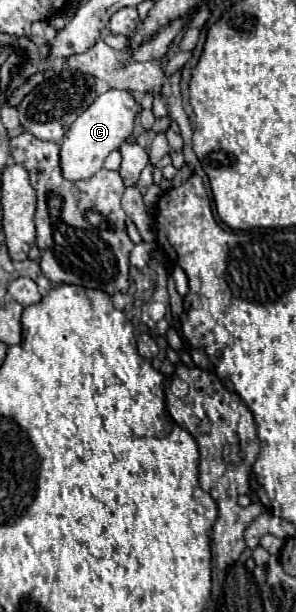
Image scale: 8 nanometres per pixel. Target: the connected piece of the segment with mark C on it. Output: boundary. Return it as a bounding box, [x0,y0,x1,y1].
[59,89,139,181]

